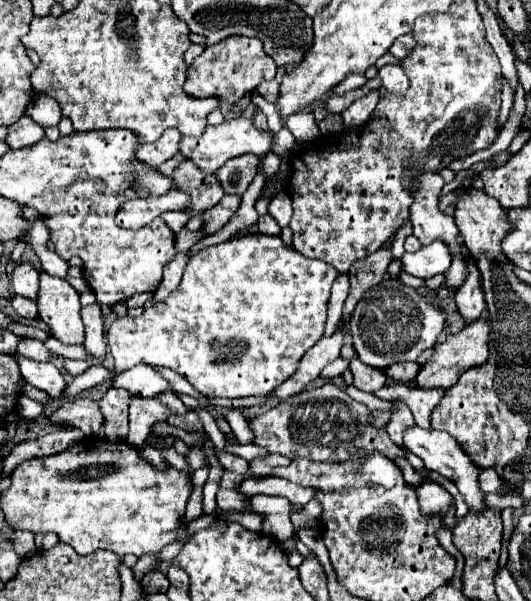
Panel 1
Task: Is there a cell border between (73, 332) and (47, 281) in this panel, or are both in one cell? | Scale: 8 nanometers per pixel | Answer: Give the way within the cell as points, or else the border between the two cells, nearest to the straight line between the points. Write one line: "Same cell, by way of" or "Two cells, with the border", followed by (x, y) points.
Same cell, by way of (67, 331), (56, 311)

